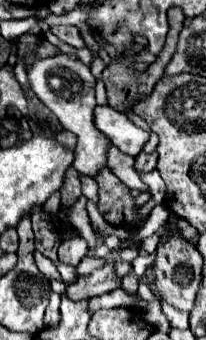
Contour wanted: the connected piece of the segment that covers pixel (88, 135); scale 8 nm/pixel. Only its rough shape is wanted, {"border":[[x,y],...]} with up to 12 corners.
{"border":[[56,55],[36,61],[30,87],[78,137],[76,171],[106,165],[108,139],[94,127],[96,79]]}

